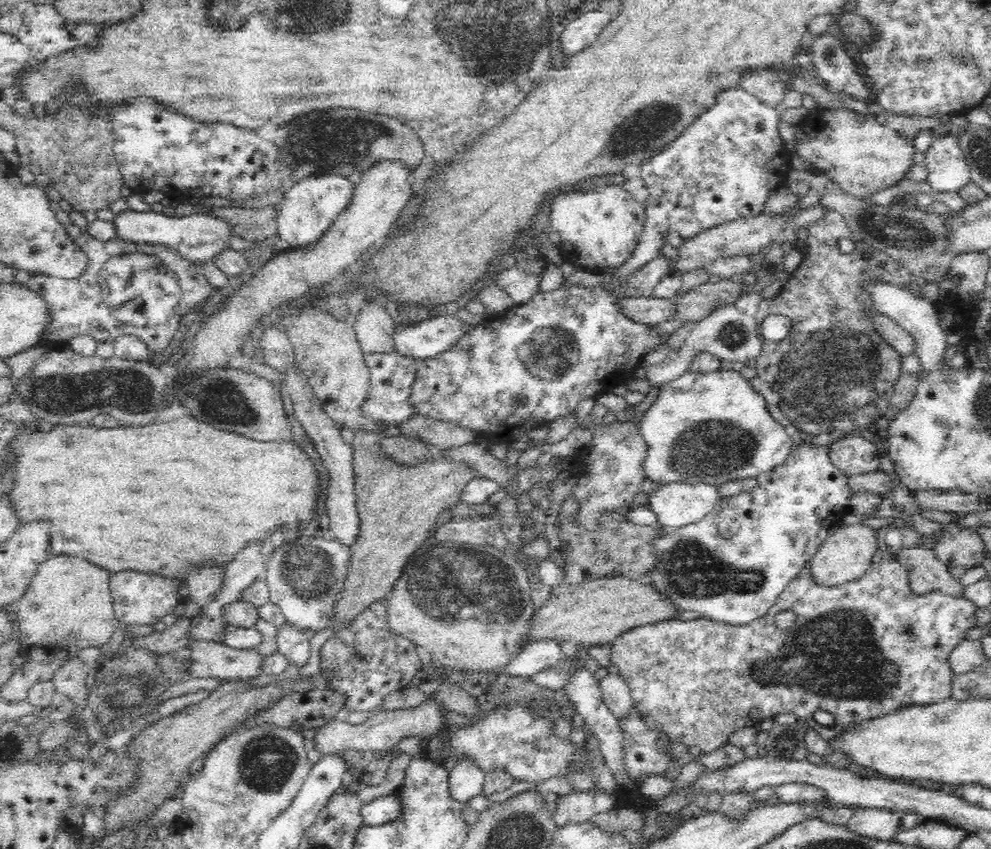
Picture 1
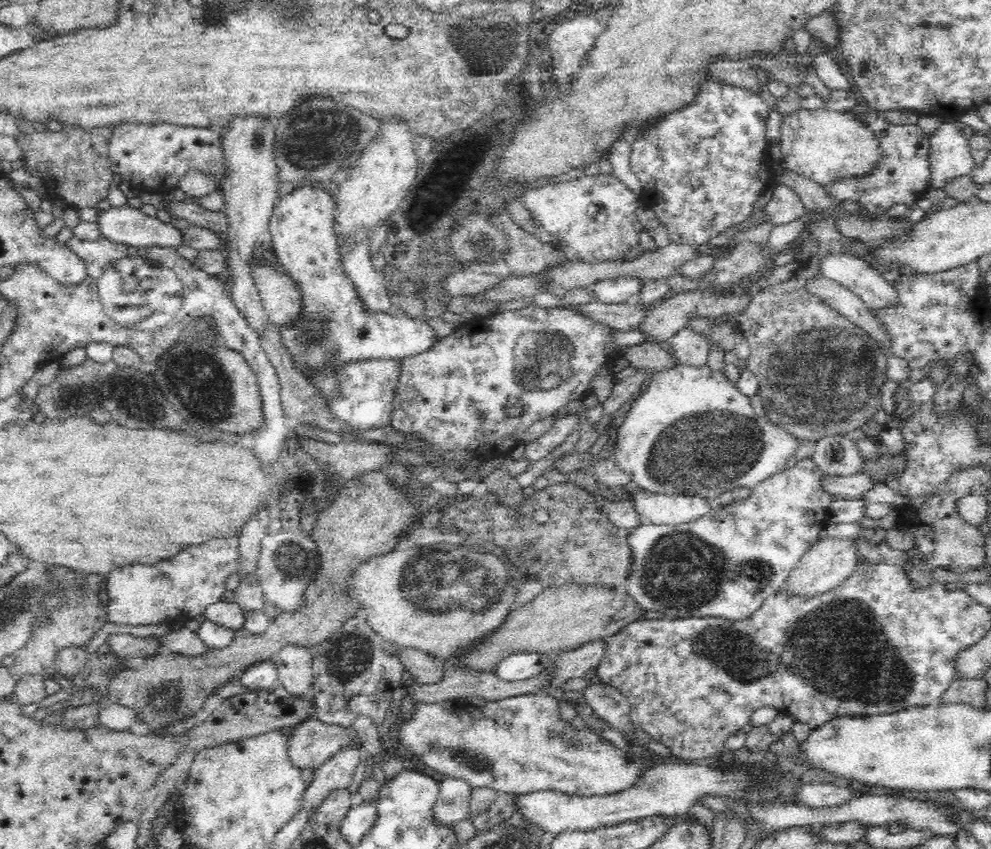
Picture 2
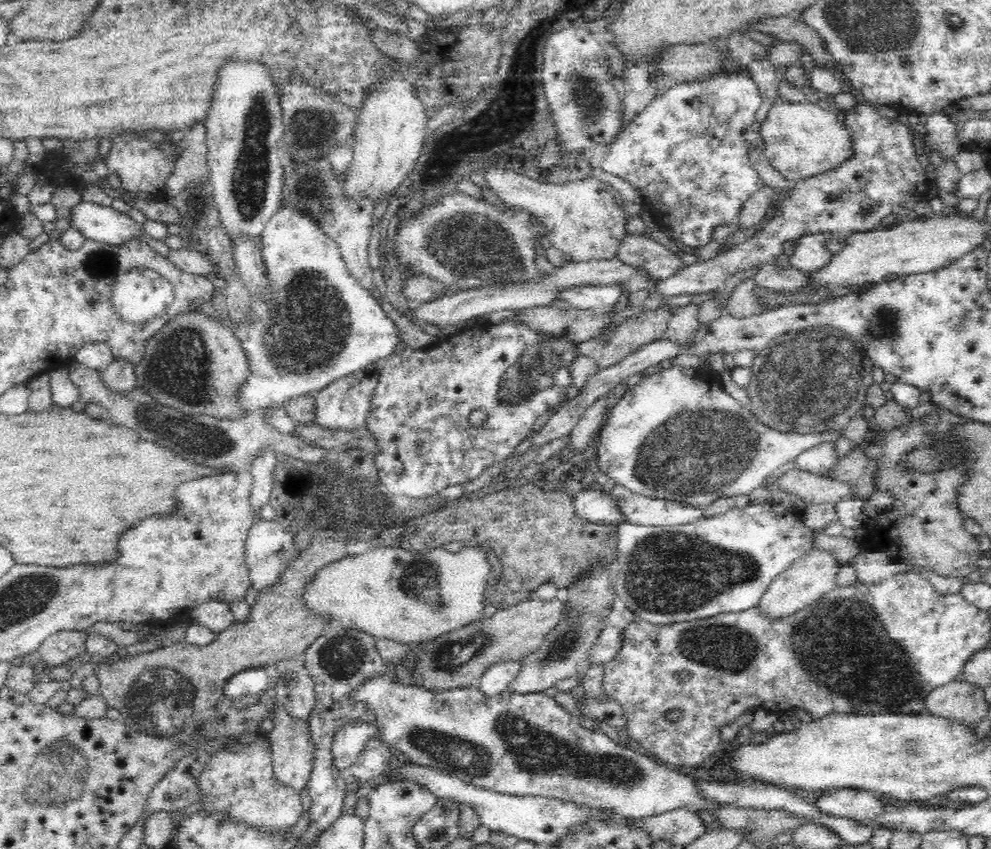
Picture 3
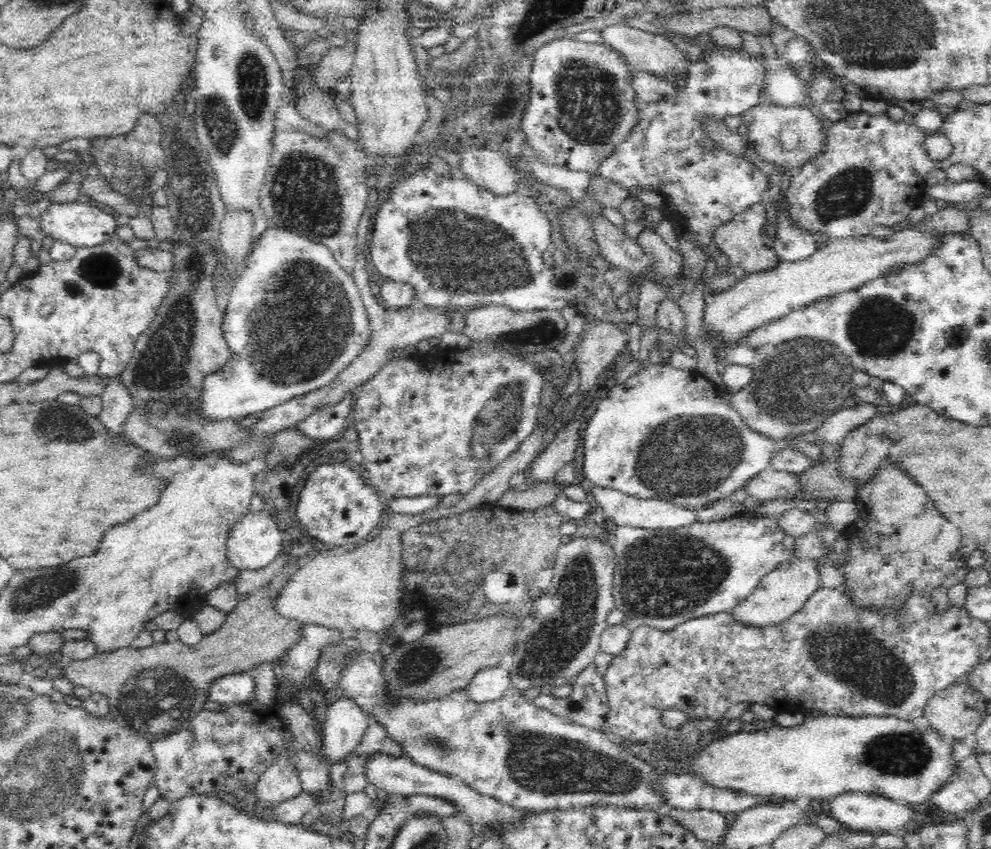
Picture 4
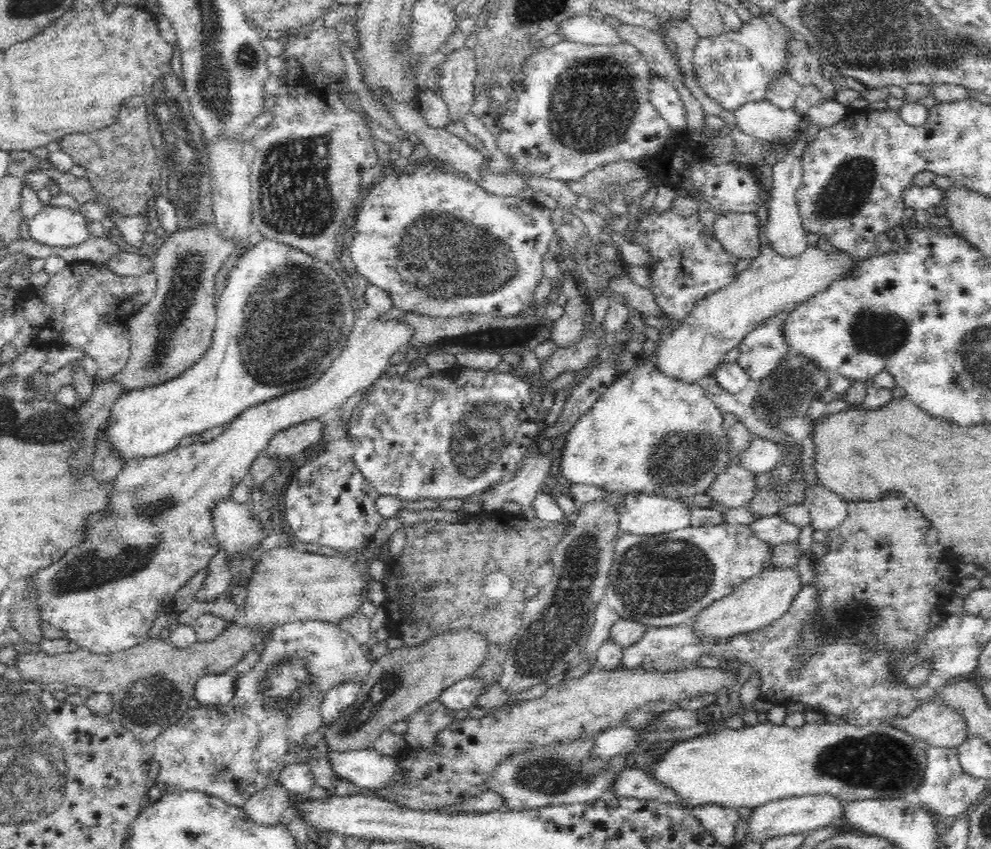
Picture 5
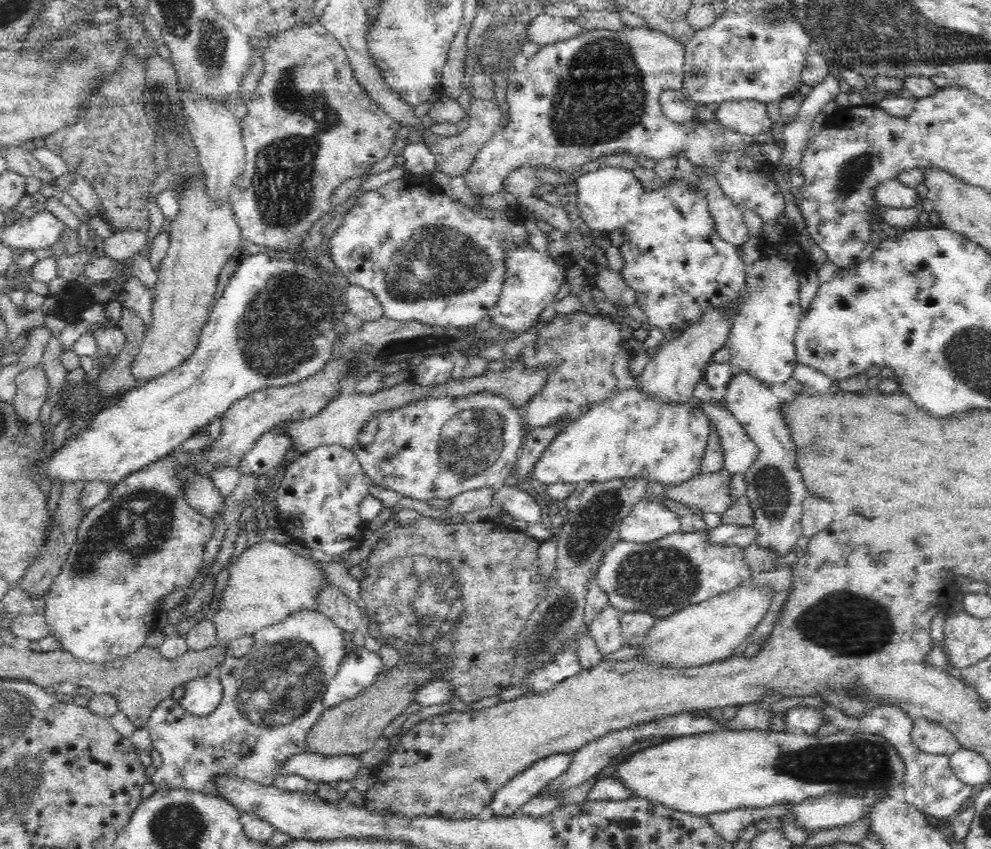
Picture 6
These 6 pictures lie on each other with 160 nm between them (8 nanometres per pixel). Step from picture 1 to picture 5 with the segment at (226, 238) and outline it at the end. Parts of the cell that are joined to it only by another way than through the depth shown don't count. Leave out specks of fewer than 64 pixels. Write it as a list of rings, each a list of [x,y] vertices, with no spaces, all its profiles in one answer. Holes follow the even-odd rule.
[[[44,206],[28,224],[30,238],[48,246],[72,248],[92,237],[88,217],[81,211],[72,212],[70,208]]]

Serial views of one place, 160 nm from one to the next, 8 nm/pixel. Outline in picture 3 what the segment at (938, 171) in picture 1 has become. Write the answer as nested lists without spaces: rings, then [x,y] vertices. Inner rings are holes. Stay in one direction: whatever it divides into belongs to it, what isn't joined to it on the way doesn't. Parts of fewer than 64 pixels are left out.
[[[936,112],[927,116],[926,128],[928,146],[936,150],[942,158],[954,161],[958,154],[965,150],[964,145],[958,139],[956,124],[944,112]]]

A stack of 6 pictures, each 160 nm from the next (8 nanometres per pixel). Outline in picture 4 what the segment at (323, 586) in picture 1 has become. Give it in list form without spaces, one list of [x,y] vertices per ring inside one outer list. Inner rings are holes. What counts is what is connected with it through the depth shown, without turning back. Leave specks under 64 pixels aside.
[[[250,509],[250,514],[230,532],[228,559],[242,570],[262,570],[286,550],[282,534],[268,511]]]

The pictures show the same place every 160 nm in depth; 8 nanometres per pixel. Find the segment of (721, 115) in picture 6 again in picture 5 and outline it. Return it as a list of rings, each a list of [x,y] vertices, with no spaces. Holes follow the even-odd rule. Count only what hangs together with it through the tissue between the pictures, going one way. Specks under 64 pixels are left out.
[[[765,98],[740,106],[733,115],[738,128],[748,136],[759,138],[766,150],[774,151],[778,142],[788,148],[800,138],[800,134],[805,133],[802,128],[806,119],[804,113],[796,109],[781,109]]]

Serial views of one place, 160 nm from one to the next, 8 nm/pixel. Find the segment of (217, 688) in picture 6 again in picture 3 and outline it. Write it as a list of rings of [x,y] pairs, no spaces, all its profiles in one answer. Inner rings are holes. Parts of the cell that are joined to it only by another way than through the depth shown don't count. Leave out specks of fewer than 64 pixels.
[[[258,667],[238,672],[228,680],[225,695],[230,697],[252,696],[266,691],[272,686],[270,667]]]

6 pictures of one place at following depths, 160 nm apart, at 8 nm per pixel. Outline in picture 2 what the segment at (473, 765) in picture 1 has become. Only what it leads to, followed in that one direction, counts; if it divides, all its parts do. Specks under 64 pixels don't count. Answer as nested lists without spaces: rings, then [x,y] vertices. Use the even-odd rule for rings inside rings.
[[[448,777],[440,781],[440,792],[436,804],[434,804],[434,817],[436,821],[444,825],[454,826],[459,820],[470,817],[472,806],[472,785],[464,778]]]

